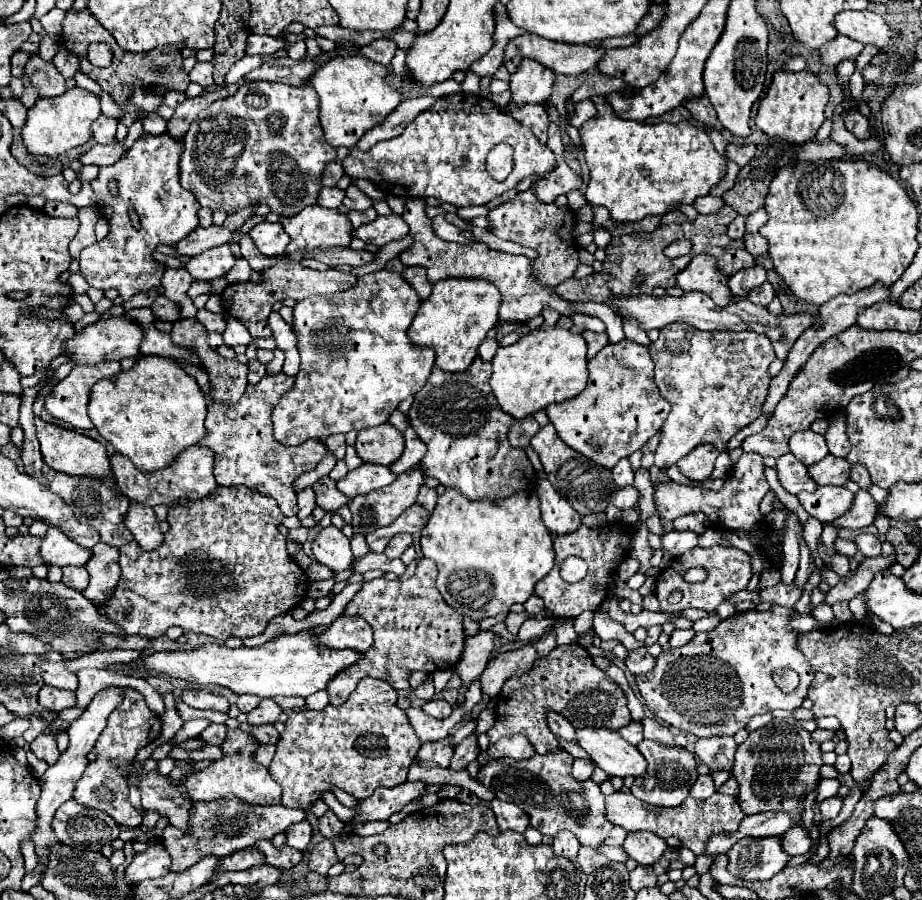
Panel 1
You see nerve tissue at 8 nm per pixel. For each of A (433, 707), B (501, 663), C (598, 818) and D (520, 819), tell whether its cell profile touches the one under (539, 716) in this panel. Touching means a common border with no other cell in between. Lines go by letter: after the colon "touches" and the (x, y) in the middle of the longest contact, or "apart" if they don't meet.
A: apart
B: touches (525, 672)
C: touches (548, 752)
D: apart

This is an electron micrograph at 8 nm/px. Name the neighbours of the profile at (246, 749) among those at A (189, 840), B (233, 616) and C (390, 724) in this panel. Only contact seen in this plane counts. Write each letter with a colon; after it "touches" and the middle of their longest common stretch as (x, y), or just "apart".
A: touches (238, 798)
B: apart
C: touches (276, 782)

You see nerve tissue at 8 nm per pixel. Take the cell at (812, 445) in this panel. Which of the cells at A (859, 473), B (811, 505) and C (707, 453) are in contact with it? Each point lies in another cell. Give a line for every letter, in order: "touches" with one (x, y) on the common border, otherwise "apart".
A: apart
B: apart
C: apart

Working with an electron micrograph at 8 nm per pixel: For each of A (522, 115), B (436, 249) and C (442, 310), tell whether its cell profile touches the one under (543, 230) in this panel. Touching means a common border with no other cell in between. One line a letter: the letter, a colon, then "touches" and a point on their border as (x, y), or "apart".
A: apart
B: touches (537, 280)
C: apart

